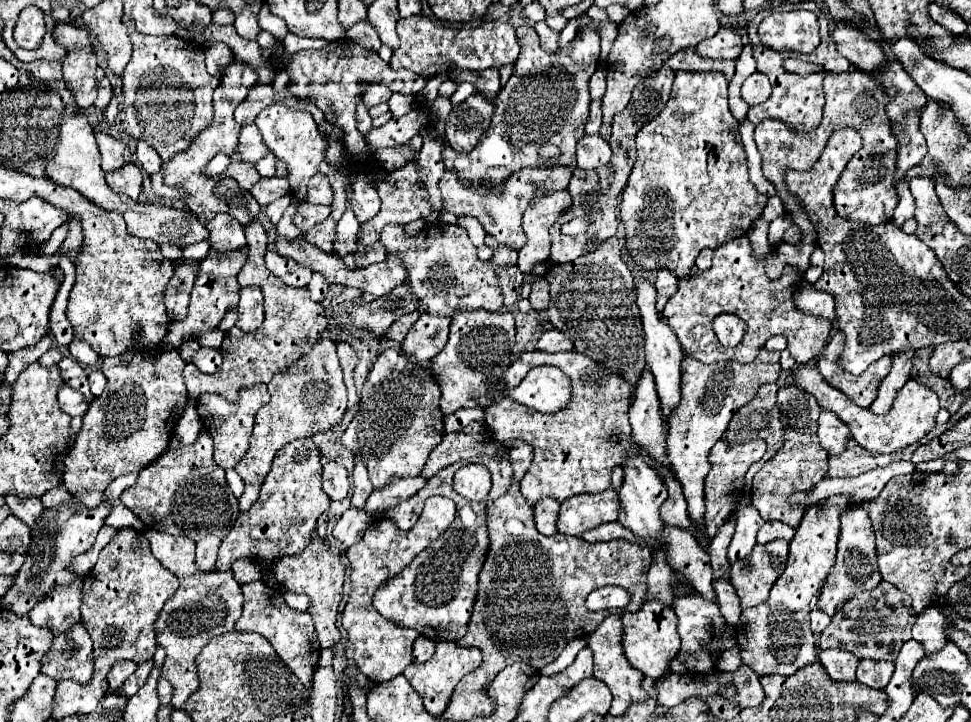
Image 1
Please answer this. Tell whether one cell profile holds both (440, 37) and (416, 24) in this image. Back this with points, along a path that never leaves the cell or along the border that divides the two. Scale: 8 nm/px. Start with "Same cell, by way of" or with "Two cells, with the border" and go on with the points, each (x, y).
Same cell, by way of (429, 26)

